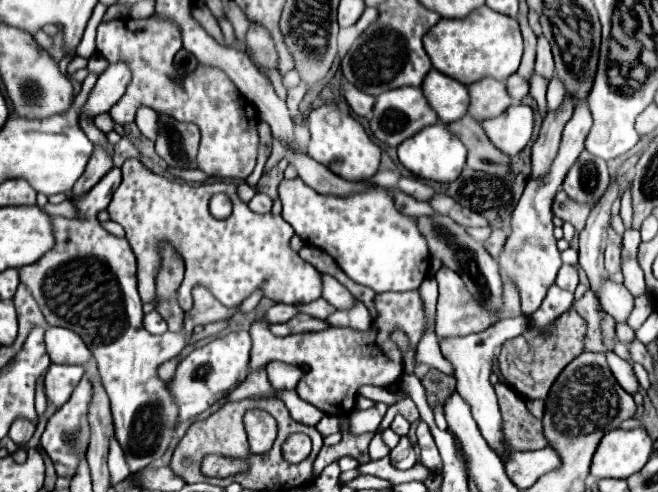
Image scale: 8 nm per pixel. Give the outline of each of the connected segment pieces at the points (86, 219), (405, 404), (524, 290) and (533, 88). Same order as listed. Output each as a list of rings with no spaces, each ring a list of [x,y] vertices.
[[[112,168],[96,188],[92,188],[92,192],[74,200],[76,208],[82,212],[80,220],[54,216],[52,224],[56,246],[38,262],[22,266],[20,280],[28,284],[50,326],[68,328],[80,334],[84,344],[88,344],[98,362],[102,384],[110,396],[116,440],[124,450],[130,472],[138,472],[166,452],[176,424],[176,404],[172,402],[164,382],[156,376],[156,368],[182,352],[194,326],[230,318],[238,308],[224,308],[206,288],[196,286],[194,306],[185,313],[183,331],[167,331],[164,336],[152,336],[144,330],[144,312],[136,288],[136,256],[128,240],[112,236],[96,222],[96,214],[108,208],[120,180],[120,168]]]
[[[404,398],[404,400],[400,400],[398,404],[394,404],[394,406],[388,408],[388,412],[386,412],[386,416],[384,416],[382,424],[380,424],[380,430],[386,430],[386,428],[392,424],[392,418],[394,418],[396,414],[402,414],[408,422],[418,420],[418,408],[416,408],[416,404],[414,404],[410,398]]]
[[[580,102],[580,106],[574,108],[574,116],[564,126],[560,150],[556,154],[556,160],[552,162],[552,168],[548,170],[548,176],[542,176],[540,180],[528,180],[526,190],[512,212],[510,234],[506,238],[502,254],[498,256],[498,266],[500,266],[500,274],[516,286],[516,290],[520,294],[520,304],[522,304],[524,316],[530,316],[532,312],[536,312],[536,308],[540,308],[544,294],[554,284],[556,274],[562,266],[560,252],[556,248],[556,238],[552,236],[552,230],[554,230],[552,198],[560,190],[564,176],[568,174],[568,168],[572,168],[572,164],[578,160],[580,152],[584,150],[584,140],[586,140],[590,128],[592,128],[592,116],[590,116],[588,104]]]
[[[536,72],[530,76],[530,94],[538,102],[538,108],[542,114],[546,114],[546,86],[548,86],[548,80],[544,80],[542,76],[536,76]]]

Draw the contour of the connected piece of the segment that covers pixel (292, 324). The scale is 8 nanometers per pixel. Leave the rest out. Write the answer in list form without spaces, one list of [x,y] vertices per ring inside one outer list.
[[[296,314],[292,320],[288,320],[284,324],[270,324],[270,332],[274,332],[276,336],[290,336],[290,334],[298,334],[298,332],[318,332],[324,328],[328,328],[328,322],[316,320],[306,314]]]

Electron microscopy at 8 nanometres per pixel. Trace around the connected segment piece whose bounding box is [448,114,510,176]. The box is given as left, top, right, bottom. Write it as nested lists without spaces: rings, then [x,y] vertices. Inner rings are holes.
[[[466,114],[462,120],[448,124],[448,128],[468,148],[468,162],[466,162],[468,168],[488,172],[494,176],[510,174],[510,158],[504,152],[500,152],[498,148],[494,148],[494,144],[488,140],[488,136],[478,120],[474,120],[472,116]]]

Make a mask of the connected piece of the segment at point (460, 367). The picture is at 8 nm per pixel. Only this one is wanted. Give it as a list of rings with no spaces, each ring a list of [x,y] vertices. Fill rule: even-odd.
[[[524,316],[518,318],[506,318],[500,320],[498,324],[478,332],[478,334],[468,334],[468,336],[456,336],[456,338],[440,338],[440,350],[444,358],[454,366],[454,378],[456,378],[456,390],[458,394],[472,406],[472,416],[484,436],[484,440],[490,444],[490,448],[502,458],[504,454],[504,444],[502,444],[502,432],[500,432],[500,410],[496,402],[494,388],[490,384],[490,372],[492,372],[492,362],[494,362],[494,350],[496,346],[502,346],[508,338],[516,338],[524,334],[528,328],[528,320]]]

